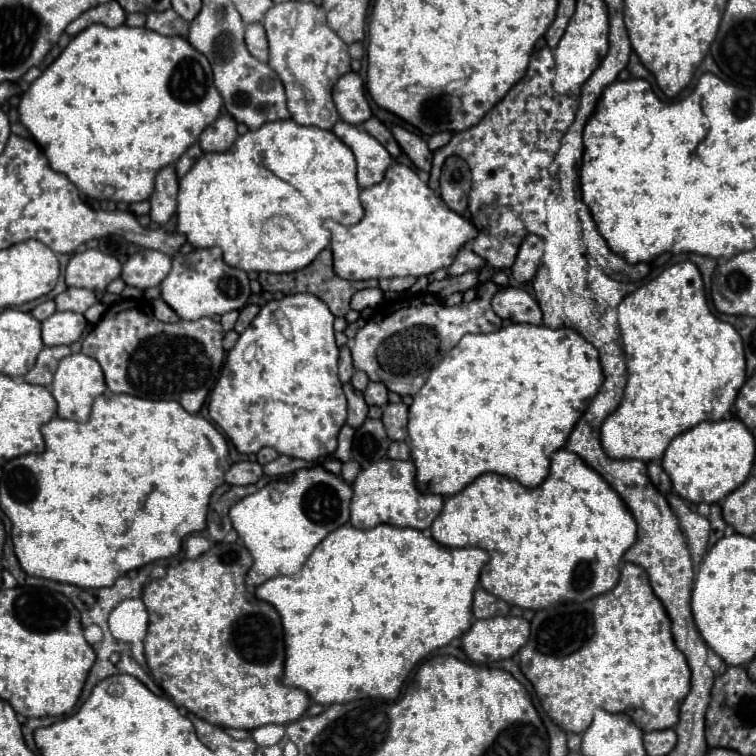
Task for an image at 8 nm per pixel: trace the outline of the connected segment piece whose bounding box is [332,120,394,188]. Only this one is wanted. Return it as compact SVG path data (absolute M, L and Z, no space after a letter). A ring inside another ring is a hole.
M336 122L332 132L354 152L358 164L358 184L360 188L368 188L378 184L384 178L388 166L392 166L392 156L388 150L372 138L364 128L352 126L348 122Z

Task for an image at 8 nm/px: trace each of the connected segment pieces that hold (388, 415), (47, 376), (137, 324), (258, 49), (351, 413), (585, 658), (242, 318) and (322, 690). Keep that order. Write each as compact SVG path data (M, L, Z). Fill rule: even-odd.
M404 402L400 404L386 404L382 422L386 428L386 434L390 440L406 440L406 424L408 424L408 406Z
M52 346L52 348L44 348L34 364L34 368L24 376L24 380L28 384L40 384L40 386L48 386L52 382L52 376L58 368L58 362L70 354L68 346Z
M118 300L108 306L102 320L84 338L82 352L98 360L108 390L148 400L174 400L190 414L198 414L220 376L222 338L224 330L212 318L164 324L156 320L148 300Z
M250 24L246 28L246 46L254 58L262 62L268 60L268 42L266 42L266 32L262 24Z
M344 384L344 394L348 398L348 424L352 428L358 428L364 420L366 420L366 414L368 414L368 406L362 398L362 392L358 392L352 384Z
M624 564L620 576L620 582L610 592L592 600L558 604L536 612L530 622L530 640L518 652L522 674L532 682L546 714L566 734L582 734L592 724L592 714L598 708L628 714L644 732L672 728L678 722L680 704L690 692L690 668L672 640L670 620L648 584L646 570Z
M248 304L248 306L244 306L242 310L240 310L240 316L238 316L238 322L236 322L236 326L234 326L234 330L240 334L240 332L244 332L246 328L248 328L248 324L252 322L252 318L258 314L258 306L254 306L254 304Z
M344 524L330 532L310 554L306 564L298 574L292 576L276 576L256 588L256 598L272 604L280 618L284 628L284 646L286 646L286 660L284 660L284 686L296 686L310 694L310 698L322 706L330 704L344 704L358 698L382 698L382 700L394 701L399 698L401 690L410 674L410 670L432 650L446 646L450 640L460 638L472 624L472 594L478 584L478 576L482 566L488 562L488 552L482 548L446 548L438 544L434 538L424 536L420 530L414 528L396 528L388 524L380 524L370 530L358 530L350 524Z

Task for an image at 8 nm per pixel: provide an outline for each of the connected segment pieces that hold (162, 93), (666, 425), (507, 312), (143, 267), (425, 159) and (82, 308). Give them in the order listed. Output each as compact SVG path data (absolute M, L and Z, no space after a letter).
M92 24L86 30L82 30L80 34L76 34L70 40L70 44L62 50L62 54L42 72L42 76L28 86L28 90L20 96L18 114L20 114L20 122L28 128L28 132L36 140L36 144L44 150L52 170L64 174L82 194L86 194L88 198L96 198L96 200L114 200L114 202L132 204L132 202L142 202L142 200L150 198L158 170L168 164L174 164L184 154L184 150L188 150L188 146L198 140L200 132L218 118L220 106L222 106L222 96L218 94L218 90L212 82L210 62L206 60L204 54L194 50L186 38L162 36L162 34L156 34L154 30L130 28L126 24L122 24L118 28L108 28L104 24Z
M686 260L666 268L660 276L628 294L618 306L618 326L622 334L628 382L618 410L612 412L600 428L602 446L610 458L636 458L642 462L662 458L666 446L676 434L682 434L704 420L720 420L732 408L736 392L746 380L742 338L728 322L720 322L710 312L700 272L692 262Z
M510 286L506 290L500 290L492 298L492 308L502 320L520 322L520 324L542 324L542 310L534 296L530 296L524 288Z
M138 250L122 264L120 278L134 288L146 290L158 286L170 272L172 258L158 250Z
M394 126L392 134L394 134L396 142L400 144L402 152L414 162L414 166L418 170L430 172L430 168L432 168L432 152L428 150L428 144L420 136L416 136L416 134L400 128L400 126Z
M68 288L54 298L56 310L72 310L72 312L86 312L92 304L98 302L96 294L86 288Z

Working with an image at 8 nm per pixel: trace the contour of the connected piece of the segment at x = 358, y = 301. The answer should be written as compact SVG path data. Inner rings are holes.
M368 288L368 290L360 290L352 296L350 308L352 310L364 310L364 308L376 308L382 302L382 290L380 288Z

